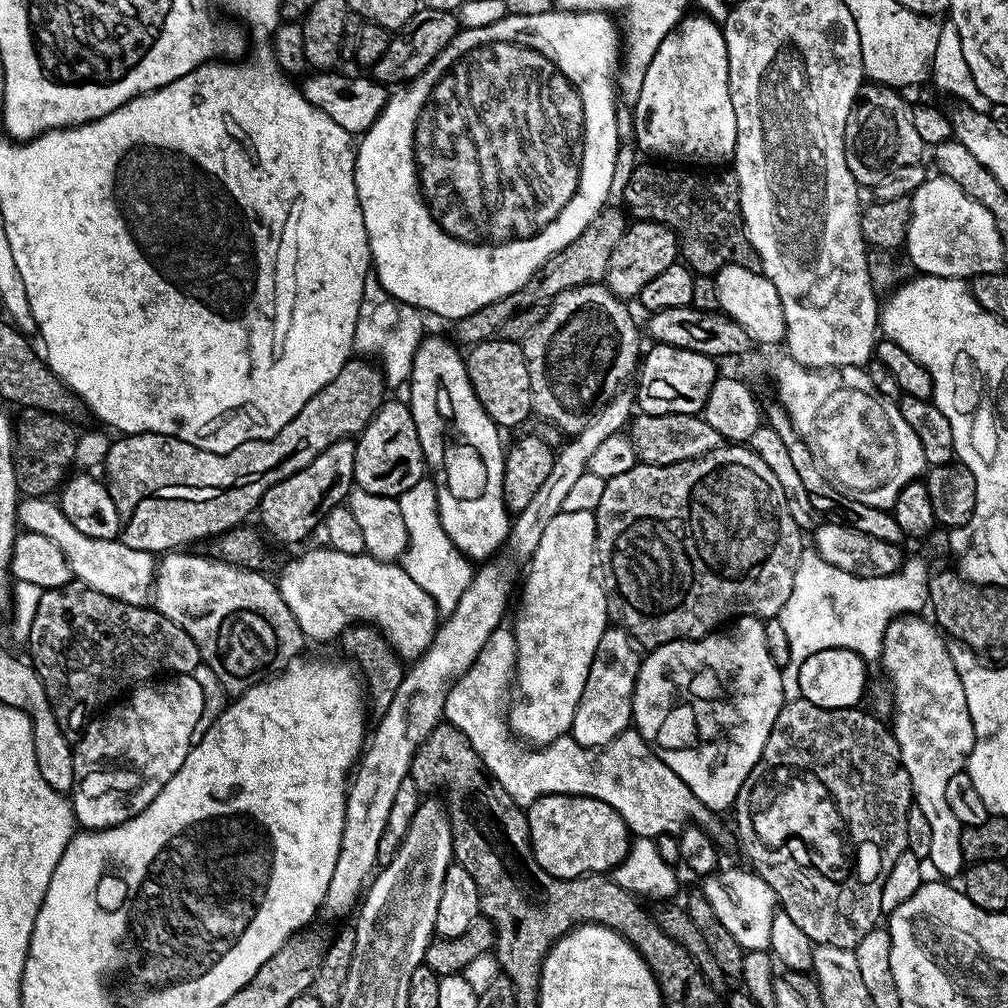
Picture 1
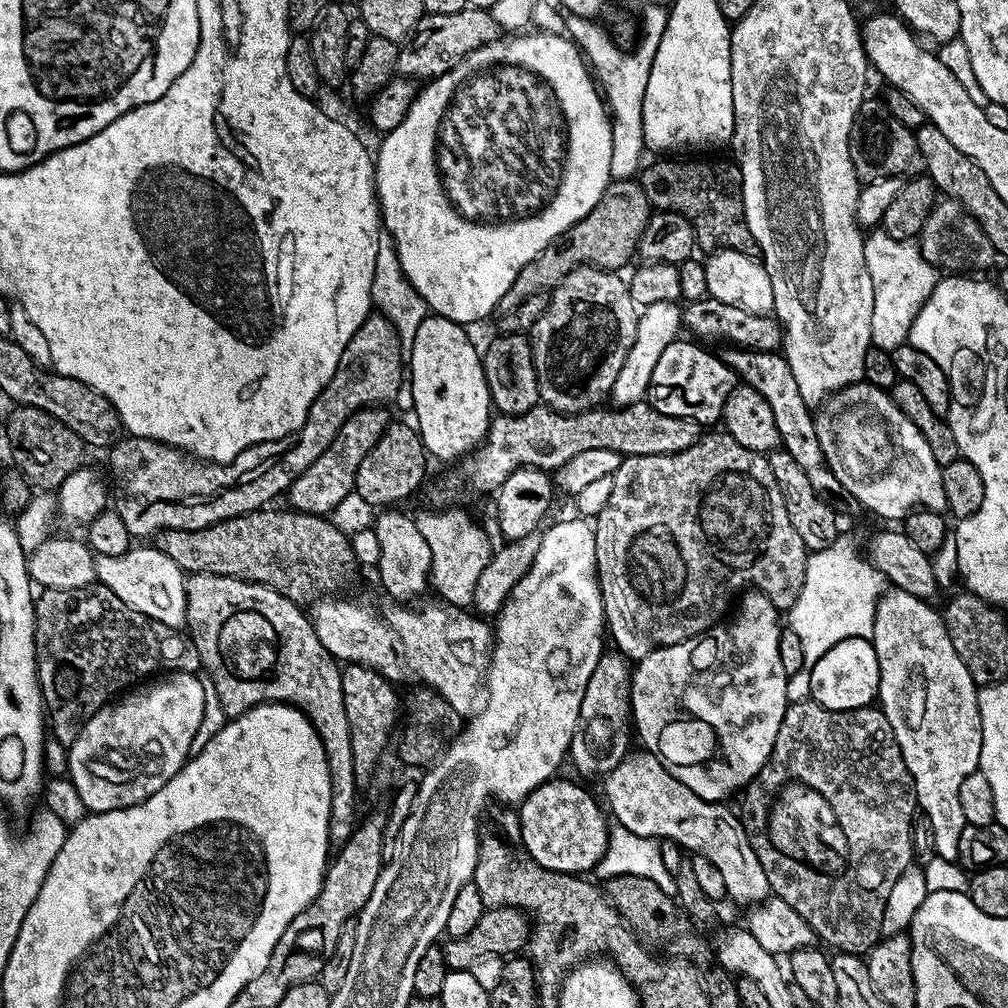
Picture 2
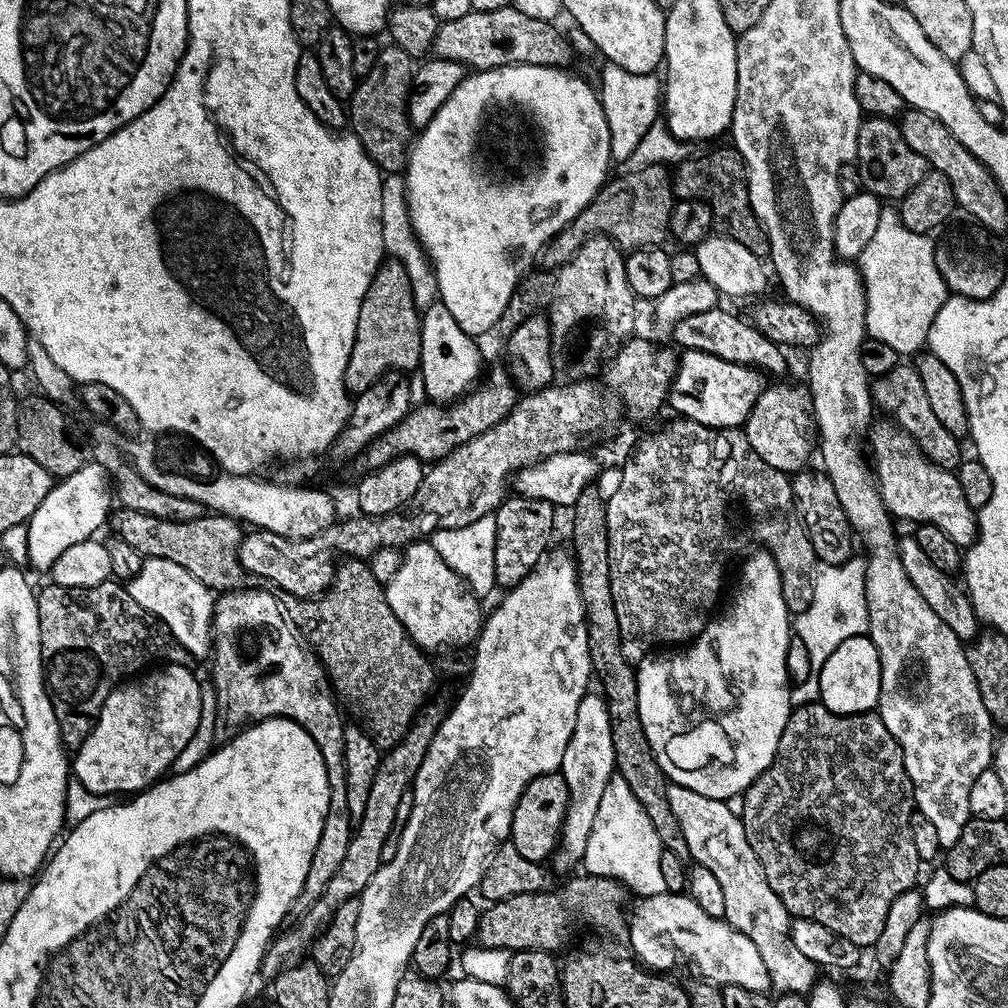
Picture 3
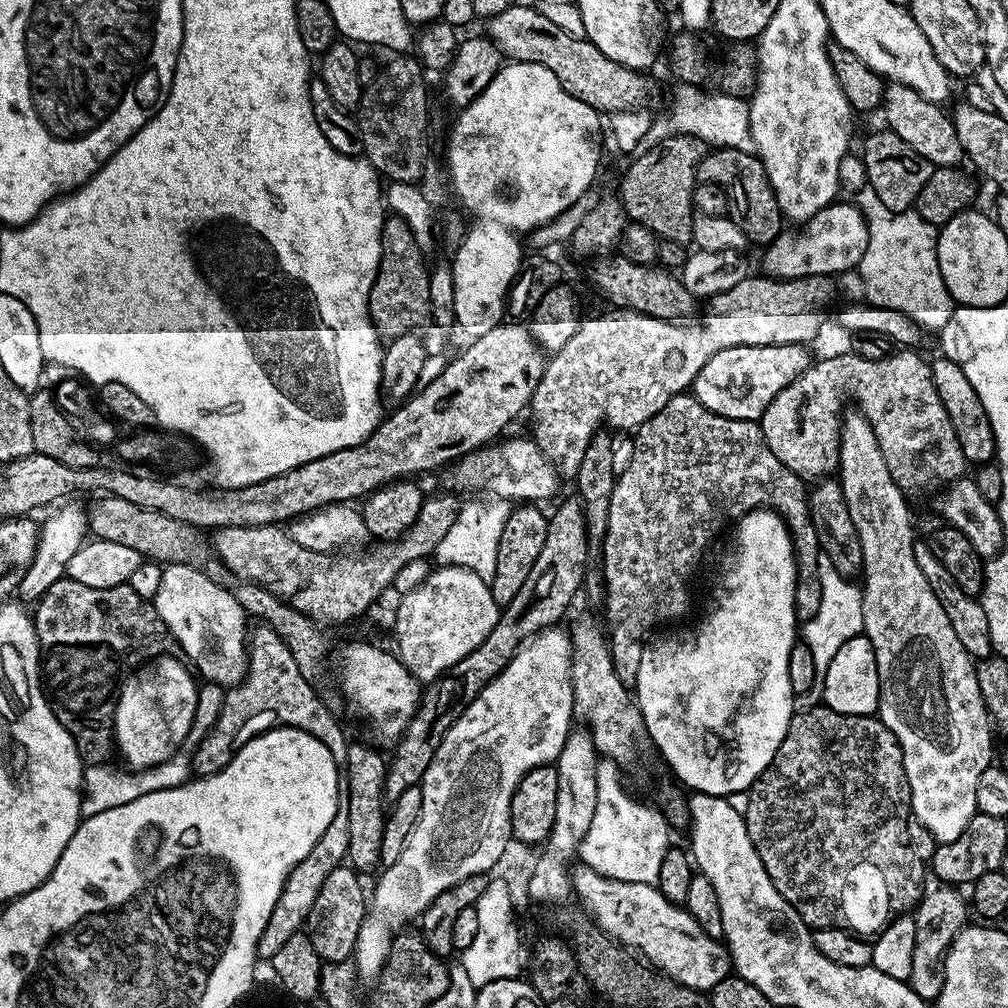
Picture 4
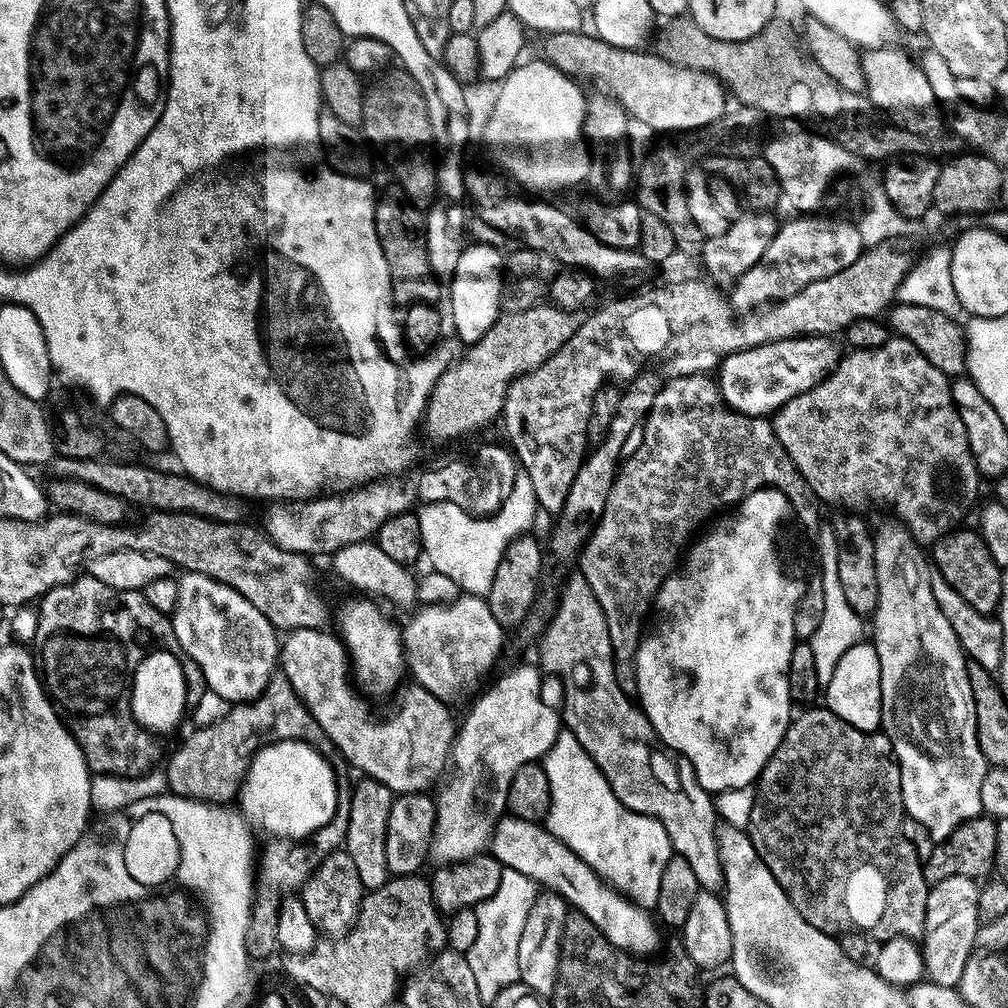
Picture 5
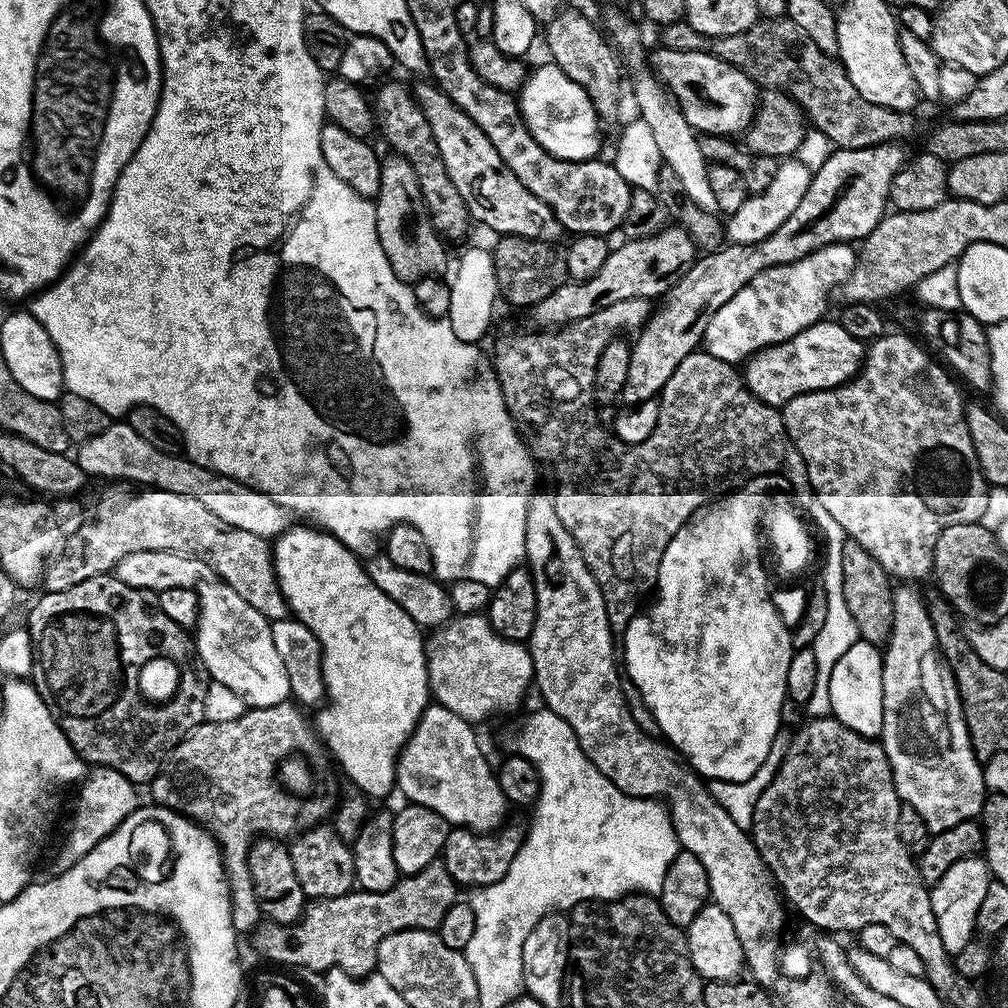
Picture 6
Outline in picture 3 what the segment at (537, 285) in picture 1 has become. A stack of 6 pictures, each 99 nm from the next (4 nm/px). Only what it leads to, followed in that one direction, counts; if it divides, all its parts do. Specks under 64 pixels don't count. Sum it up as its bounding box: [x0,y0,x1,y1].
[542,165,676,270]

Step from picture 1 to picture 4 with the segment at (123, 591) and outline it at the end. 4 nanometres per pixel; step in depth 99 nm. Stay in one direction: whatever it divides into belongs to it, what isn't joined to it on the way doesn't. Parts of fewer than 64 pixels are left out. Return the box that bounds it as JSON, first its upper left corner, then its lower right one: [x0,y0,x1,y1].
[154,564,250,686]

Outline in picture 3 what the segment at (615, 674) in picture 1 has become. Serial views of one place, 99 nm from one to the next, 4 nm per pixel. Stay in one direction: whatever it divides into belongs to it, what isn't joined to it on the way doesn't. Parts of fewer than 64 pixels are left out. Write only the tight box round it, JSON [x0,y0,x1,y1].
[550,691,616,873]

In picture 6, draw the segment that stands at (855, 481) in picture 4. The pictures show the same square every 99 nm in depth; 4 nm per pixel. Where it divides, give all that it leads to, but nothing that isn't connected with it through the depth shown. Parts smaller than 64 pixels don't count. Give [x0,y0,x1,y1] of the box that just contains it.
[879,586,986,834]

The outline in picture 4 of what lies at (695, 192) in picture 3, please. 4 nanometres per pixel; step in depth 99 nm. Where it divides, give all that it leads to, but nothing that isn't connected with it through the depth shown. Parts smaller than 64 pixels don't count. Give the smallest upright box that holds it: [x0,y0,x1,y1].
[696,147,780,246]

